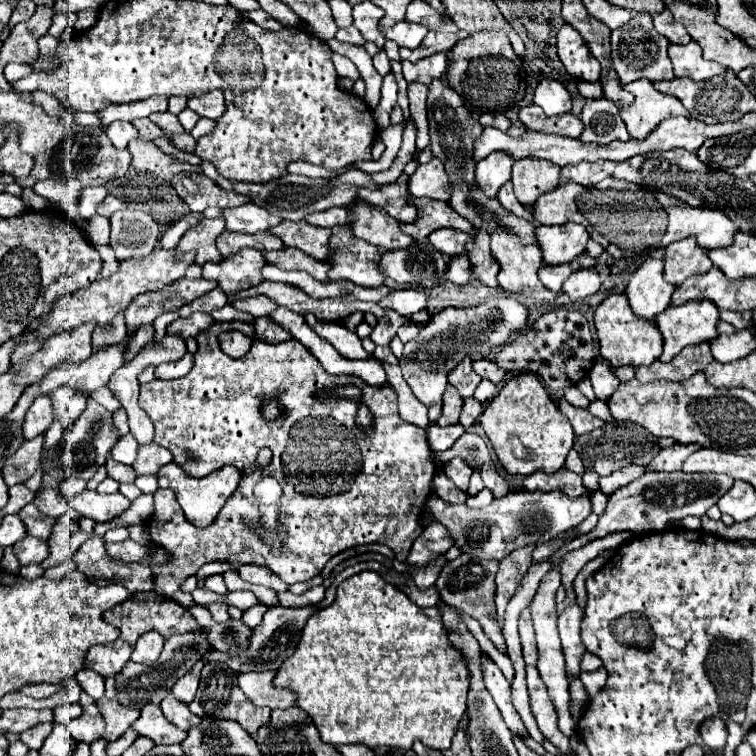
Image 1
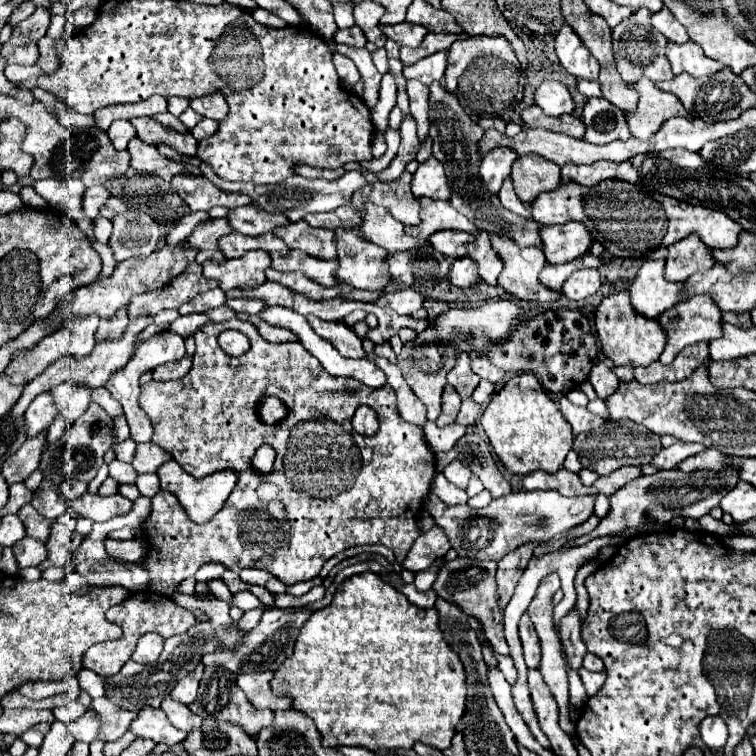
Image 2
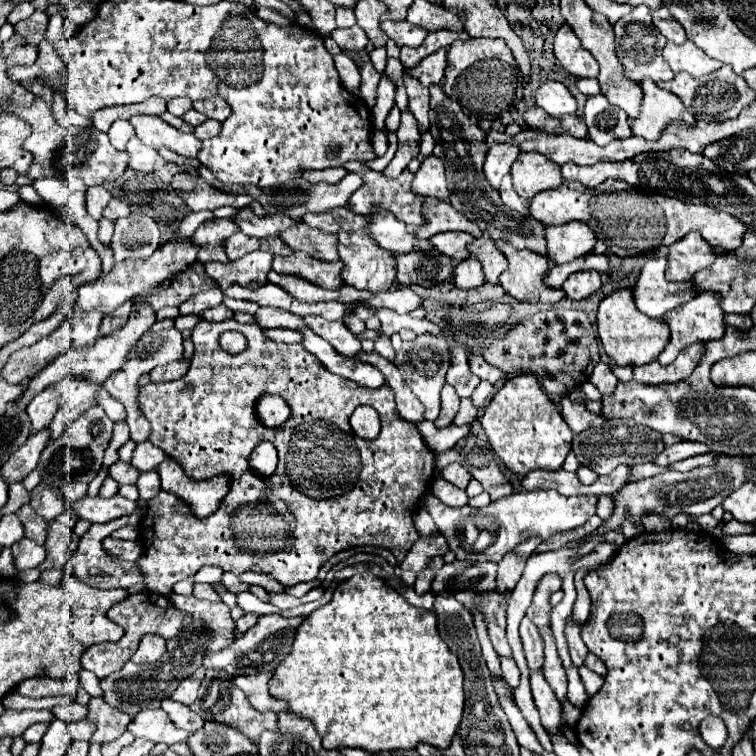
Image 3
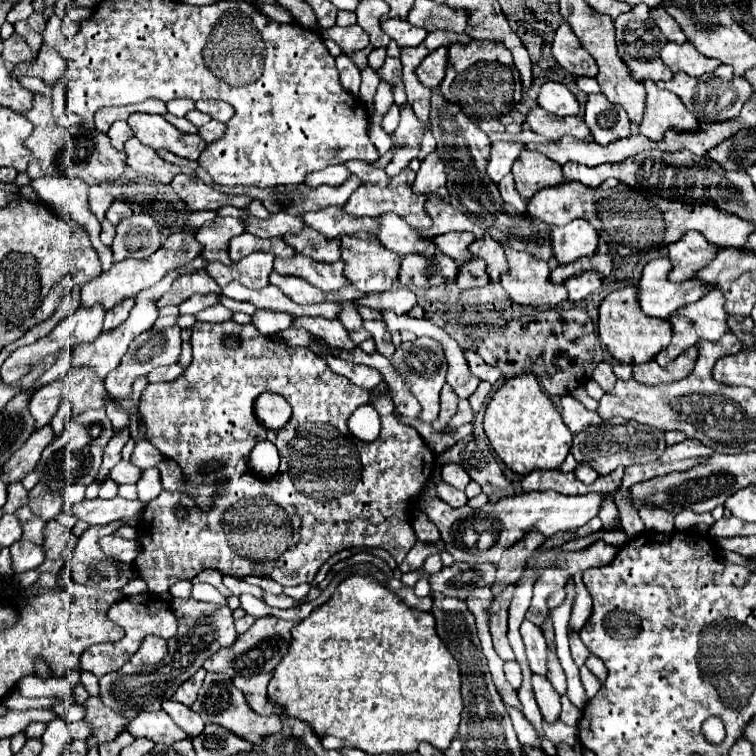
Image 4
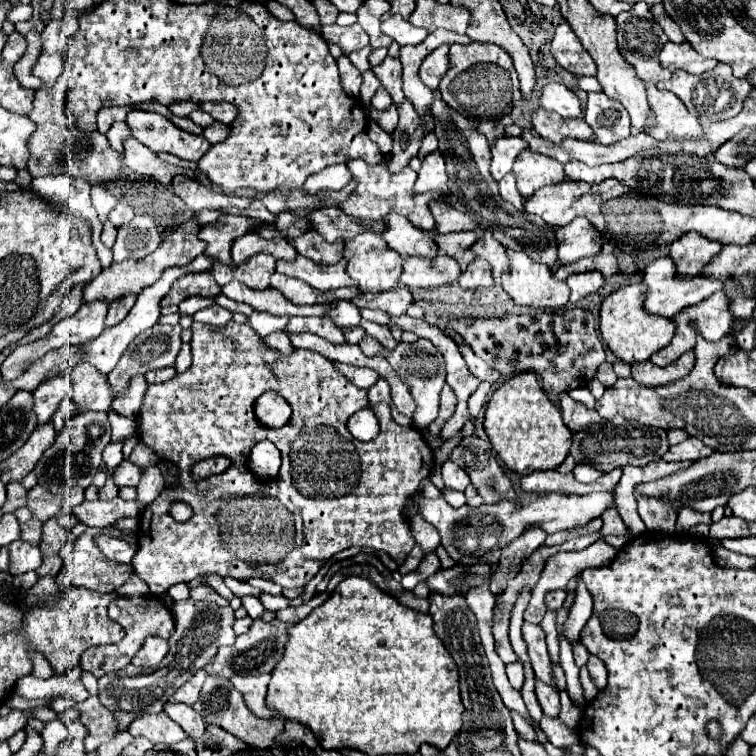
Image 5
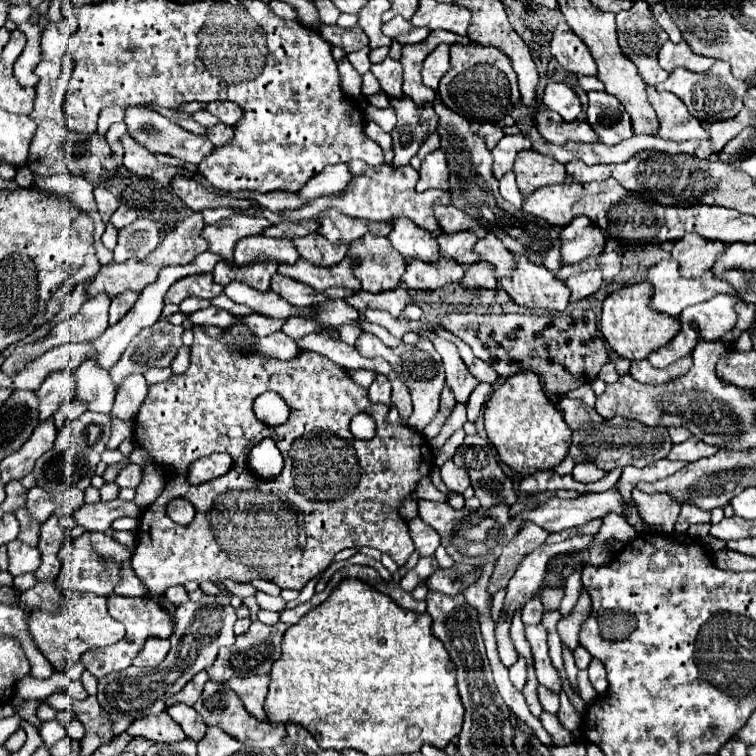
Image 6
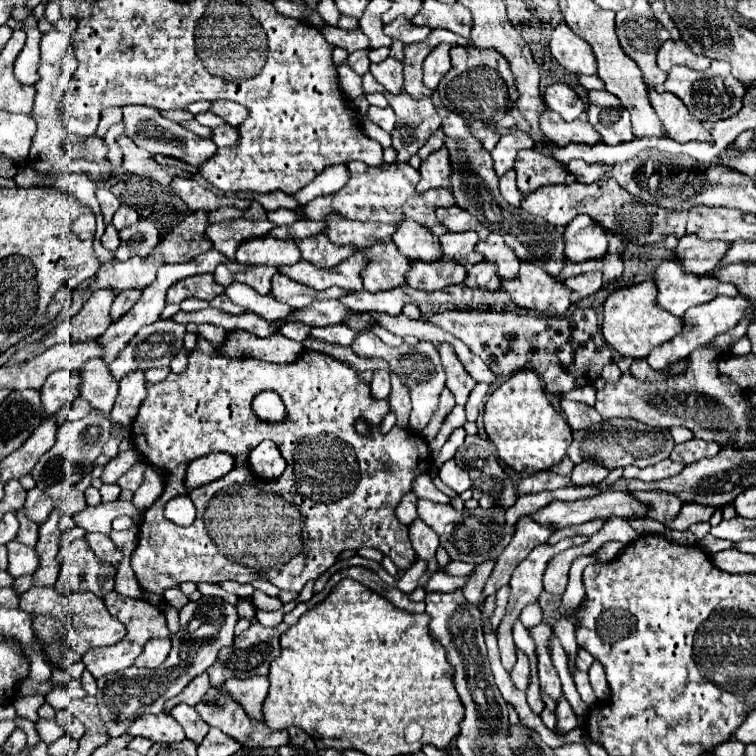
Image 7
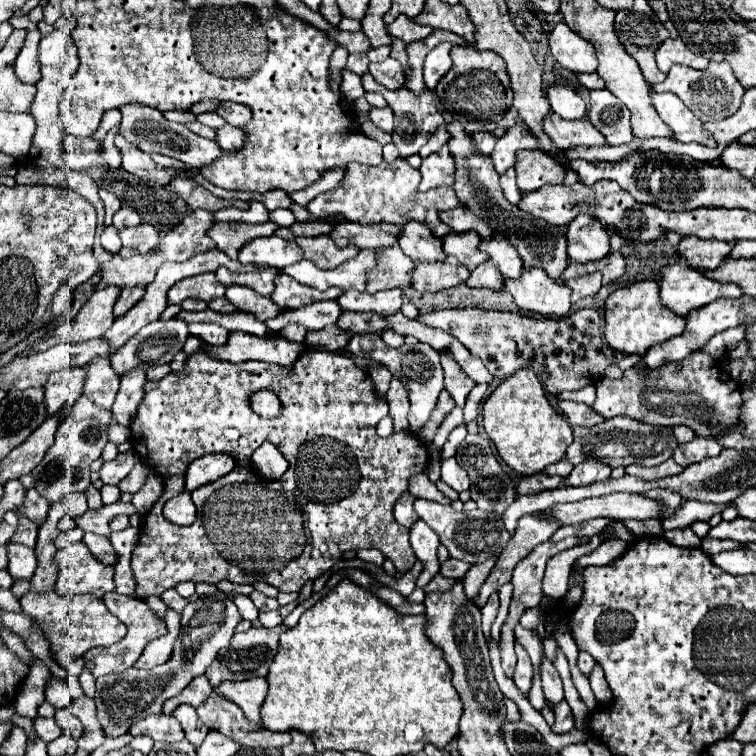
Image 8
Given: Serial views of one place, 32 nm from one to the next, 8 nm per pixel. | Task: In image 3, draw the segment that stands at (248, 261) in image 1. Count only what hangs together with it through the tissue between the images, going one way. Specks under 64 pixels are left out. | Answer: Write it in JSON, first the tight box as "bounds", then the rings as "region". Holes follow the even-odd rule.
{"bounds":[204,250,272,290],"region":[[[254,250],[234,262],[206,262],[204,270],[206,276],[218,282],[222,290],[240,284],[244,288],[258,288],[266,284],[266,274],[272,268],[272,252]]]}

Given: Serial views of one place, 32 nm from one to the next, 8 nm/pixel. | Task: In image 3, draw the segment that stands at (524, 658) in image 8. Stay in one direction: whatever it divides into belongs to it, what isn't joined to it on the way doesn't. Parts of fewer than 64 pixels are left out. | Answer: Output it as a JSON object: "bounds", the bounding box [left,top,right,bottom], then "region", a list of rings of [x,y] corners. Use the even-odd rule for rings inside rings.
{"bounds":[500,658,520,688],"region":[[[500,658],[500,664],[502,664],[502,676],[504,676],[504,680],[506,680],[512,688],[518,686],[520,672],[518,672],[514,660],[512,660],[512,658]]]}

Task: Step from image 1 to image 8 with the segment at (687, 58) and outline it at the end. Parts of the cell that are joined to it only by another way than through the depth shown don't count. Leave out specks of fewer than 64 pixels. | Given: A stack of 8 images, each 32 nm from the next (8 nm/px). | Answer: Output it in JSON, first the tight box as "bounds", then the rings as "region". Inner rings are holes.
{"bounds":[656,38,710,72],"region":[[[668,38],[656,50],[656,62],[658,62],[658,68],[662,72],[668,72],[670,66],[674,66],[674,64],[684,64],[684,66],[690,66],[694,70],[704,70],[710,64],[710,60],[706,60],[700,54],[694,54],[680,38],[678,40]]]}

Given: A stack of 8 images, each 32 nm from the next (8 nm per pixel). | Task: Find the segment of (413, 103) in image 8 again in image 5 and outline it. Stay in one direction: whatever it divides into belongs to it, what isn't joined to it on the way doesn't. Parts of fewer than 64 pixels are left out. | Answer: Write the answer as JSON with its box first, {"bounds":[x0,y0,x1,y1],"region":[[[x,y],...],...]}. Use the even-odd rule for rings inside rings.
{"bounds":[388,100,432,174],"region":[[[404,100],[398,106],[398,112],[400,112],[400,122],[392,132],[394,146],[392,146],[392,158],[388,162],[390,174],[400,172],[404,166],[408,166],[408,162],[414,156],[418,156],[424,134],[432,130],[432,122],[426,122],[428,116],[420,118],[408,100]]]}

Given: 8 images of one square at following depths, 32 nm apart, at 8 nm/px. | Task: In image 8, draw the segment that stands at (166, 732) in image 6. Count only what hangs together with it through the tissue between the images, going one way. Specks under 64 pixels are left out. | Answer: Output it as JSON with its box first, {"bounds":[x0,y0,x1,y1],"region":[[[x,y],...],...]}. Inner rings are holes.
{"bounds":[128,714,184,742],"region":[[[156,714],[156,716],[146,716],[138,722],[134,722],[128,730],[132,736],[150,736],[152,740],[164,740],[164,742],[178,742],[184,738],[182,726],[174,716],[166,714]]]}

